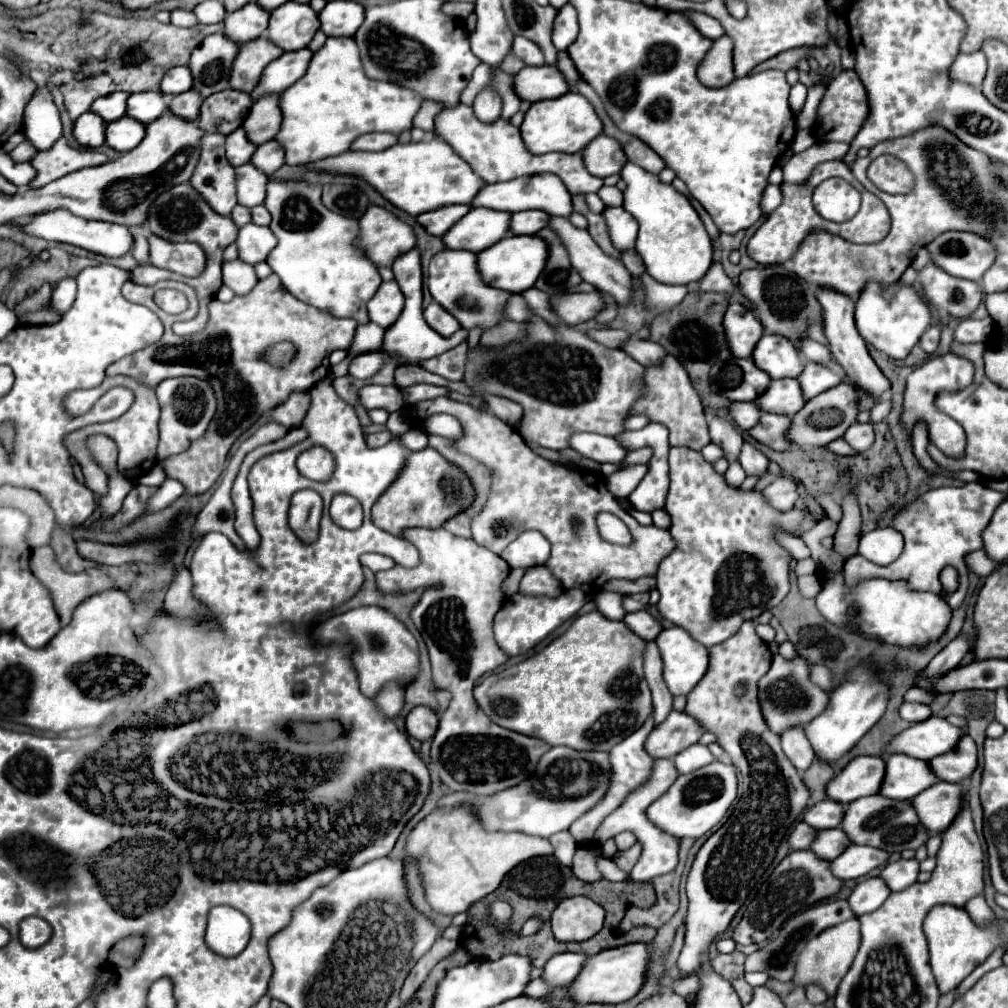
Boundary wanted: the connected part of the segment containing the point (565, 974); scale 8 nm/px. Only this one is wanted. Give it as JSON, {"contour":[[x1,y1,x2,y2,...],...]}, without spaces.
{"contour":[[572,952,558,954,546,962,544,978,548,982,552,982,556,988,566,986,576,978,576,974,580,974,580,970,584,968,584,962,588,958,590,958,588,954,572,954]]}

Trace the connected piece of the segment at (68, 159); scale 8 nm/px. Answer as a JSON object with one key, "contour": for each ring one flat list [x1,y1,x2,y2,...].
{"contour":[[62,136,56,140,56,144,46,150,38,152,32,158,32,166,36,168,36,178,28,184,28,188,40,188,46,186,52,180,58,180,70,172,88,168,88,166,100,166,108,162,108,156,90,148,72,148,68,140]]}

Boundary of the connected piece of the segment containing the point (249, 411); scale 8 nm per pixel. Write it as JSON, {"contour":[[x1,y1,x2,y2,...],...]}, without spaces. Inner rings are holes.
{"contour":[[270,274,268,278,260,280,246,296,236,296,226,304,220,300,212,300,210,322,206,330,202,330,192,338,180,338,172,332,172,324,176,320,186,320,188,316,194,318,198,314,198,298,192,286,172,280,158,282,154,286,140,286,130,280,124,284,122,292,126,300,150,306,150,310,156,312,162,322,166,322,166,332,162,336,162,342,150,344,148,348,138,350,136,354,124,356,122,360,110,364,106,374,132,376,134,380,150,388,156,388,166,378,196,374,198,378,210,380,216,392,218,412,210,422,206,434,198,442,193,442,186,452,170,456,161,462,167,478,180,481,190,494,202,494,214,486,214,482,224,470,230,446,244,430,248,430,256,422,254,418,256,410,258,416,262,416,264,412,284,402,290,392,310,390,310,386,318,382,318,374,320,380,324,378,324,370,320,370,324,360,338,348,348,350,350,340,354,338,354,330,358,326,358,322,352,322,352,318,334,318,328,312,320,312,318,308,300,302,282,286,276,274],[160,288,174,288,184,292,190,302,188,310,176,316,162,312,152,300,154,292],[284,340,290,340,292,344,298,346,298,352,288,368,274,368,268,362,260,360,260,352,266,346]]}

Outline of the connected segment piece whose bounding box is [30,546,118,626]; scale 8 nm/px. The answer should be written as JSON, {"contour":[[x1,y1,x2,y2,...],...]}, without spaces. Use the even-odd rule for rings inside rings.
{"contour":[[42,546,42,548,36,548,34,554,32,554,32,572,38,576,38,580,52,592,52,600,54,600,54,608,60,616,60,624,62,626,68,626,68,622,72,620,72,614,76,610,76,606,80,602,84,602,88,596,92,594,98,594,102,590,112,590,112,588,118,588,116,582,104,574,102,570,98,568,92,568,92,570,86,570,86,572,80,572,80,574,70,574,70,572,64,572,56,560,56,554,50,546]]}

